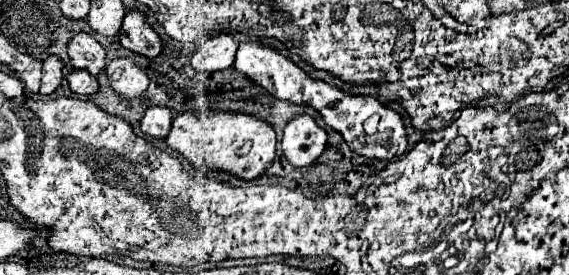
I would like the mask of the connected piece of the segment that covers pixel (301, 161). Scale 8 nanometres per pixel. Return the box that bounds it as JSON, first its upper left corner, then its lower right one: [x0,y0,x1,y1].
[281,115,327,167]

